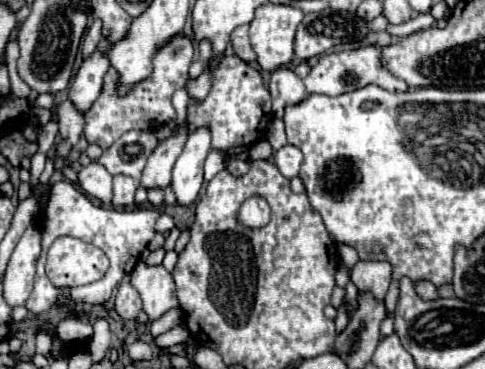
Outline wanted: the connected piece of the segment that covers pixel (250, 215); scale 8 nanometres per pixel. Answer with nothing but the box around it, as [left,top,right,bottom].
[238,198,270,228]

